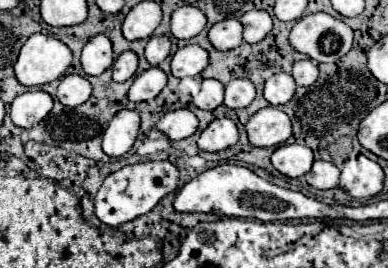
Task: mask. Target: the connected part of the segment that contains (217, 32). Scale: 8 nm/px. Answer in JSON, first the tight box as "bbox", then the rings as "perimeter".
{"bbox":[209,18,243,50],"perimeter":[[[235,18],[217,22],[209,30],[209,40],[217,50],[233,50],[235,46],[243,44],[243,26]]]}

